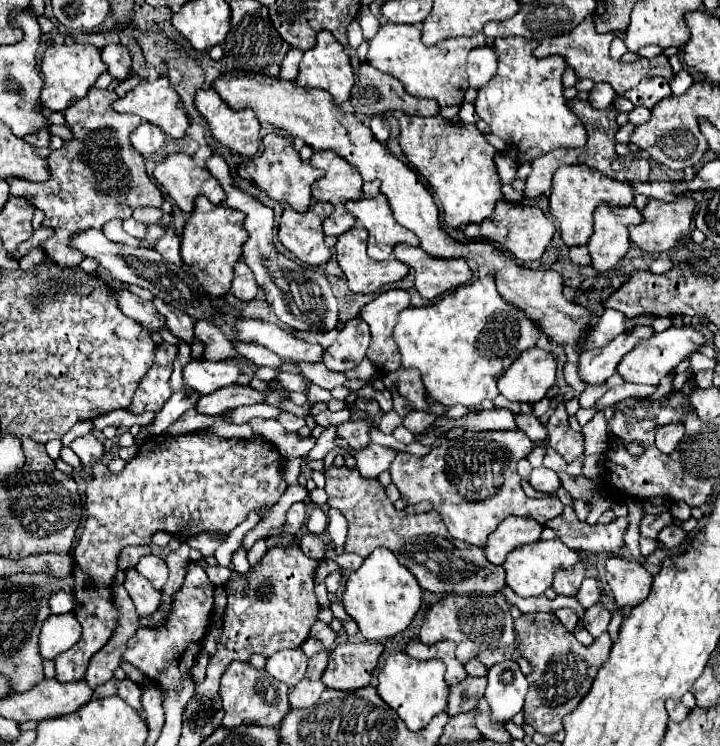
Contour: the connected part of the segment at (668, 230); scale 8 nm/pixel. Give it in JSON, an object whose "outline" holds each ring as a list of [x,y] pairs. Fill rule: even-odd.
{"outline":[[[679,197],[673,203],[651,199],[641,211],[643,223],[629,229],[631,243],[649,255],[673,249],[691,231],[693,211],[693,197]]]}

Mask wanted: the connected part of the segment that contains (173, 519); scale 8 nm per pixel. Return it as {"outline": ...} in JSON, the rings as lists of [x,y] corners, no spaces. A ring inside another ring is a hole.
{"outline":[[[187,433],[187,435],[153,435],[147,437],[141,445],[133,461],[125,465],[119,475],[109,473],[105,463],[95,463],[93,479],[87,485],[87,521],[83,533],[75,545],[73,557],[73,577],[75,577],[75,597],[77,609],[75,617],[83,627],[81,639],[65,653],[55,659],[59,683],[81,681],[89,659],[95,651],[99,651],[115,631],[117,609],[111,601],[111,579],[117,571],[117,555],[125,545],[149,545],[151,535],[155,531],[169,531],[173,535],[183,533],[183,537],[191,537],[201,531],[223,531],[229,533],[241,521],[245,521],[247,513],[255,507],[271,507],[285,491],[285,483],[281,479],[281,463],[285,459],[279,455],[275,445],[267,441],[247,441],[247,439],[221,439],[211,433]]]}

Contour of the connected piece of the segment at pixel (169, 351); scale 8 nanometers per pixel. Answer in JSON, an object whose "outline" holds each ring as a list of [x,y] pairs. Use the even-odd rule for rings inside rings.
{"outline":[[[169,343],[157,345],[157,351],[163,351],[169,361],[155,361],[151,369],[143,375],[139,381],[139,387],[135,391],[135,397],[129,405],[131,413],[143,413],[143,411],[159,411],[165,401],[171,397],[173,389],[169,385],[169,377],[173,371],[173,357],[177,355],[177,347]]]}

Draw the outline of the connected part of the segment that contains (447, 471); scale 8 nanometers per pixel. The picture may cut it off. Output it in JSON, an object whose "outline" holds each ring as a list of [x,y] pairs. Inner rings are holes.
{"outline":[[[467,431],[457,439],[445,439],[423,459],[399,452],[389,473],[407,503],[429,501],[433,505],[451,537],[485,547],[489,533],[511,515],[531,517],[543,525],[563,513],[557,497],[531,499],[523,493],[517,461],[525,459],[531,449],[533,443],[523,431]]]}

